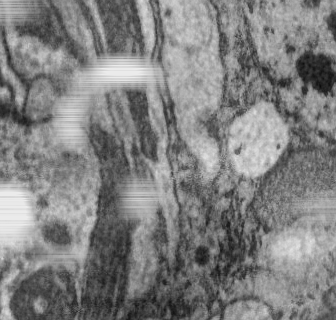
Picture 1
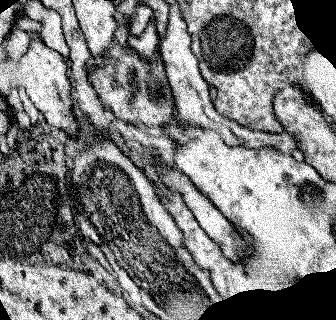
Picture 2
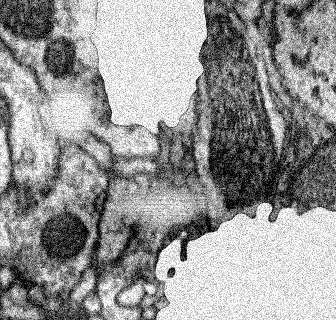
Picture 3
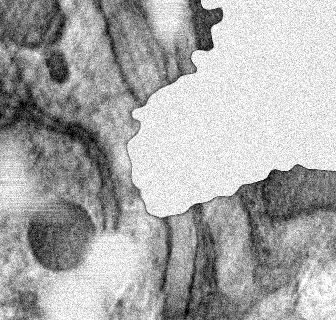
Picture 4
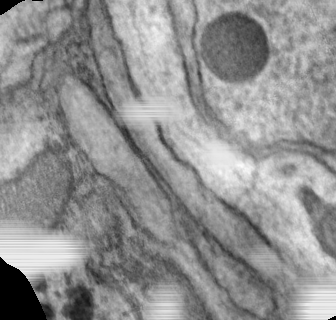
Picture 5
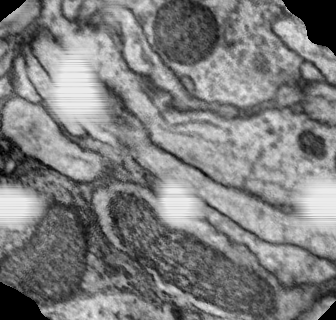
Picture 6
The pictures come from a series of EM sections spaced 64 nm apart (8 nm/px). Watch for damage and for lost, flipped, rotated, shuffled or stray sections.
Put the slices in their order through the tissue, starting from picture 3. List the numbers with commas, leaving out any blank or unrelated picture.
3, 2, 6, 4, 5, 1

